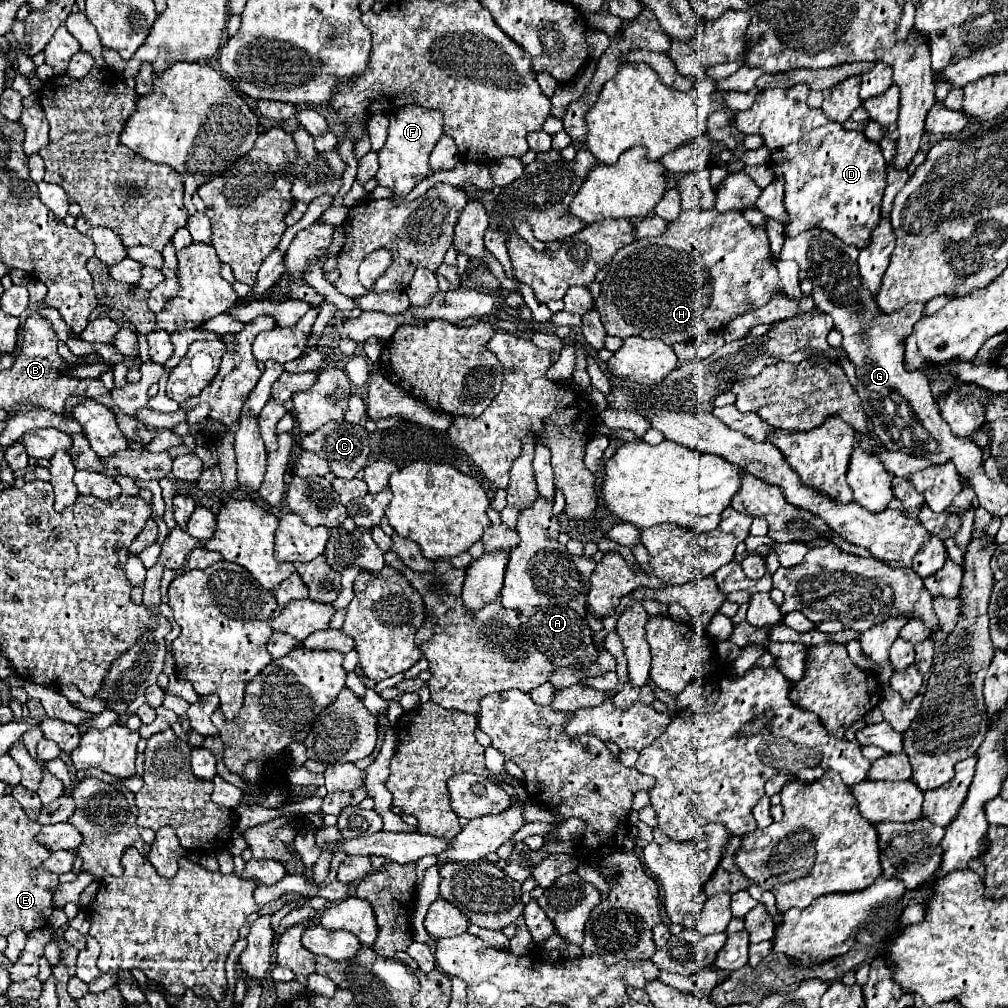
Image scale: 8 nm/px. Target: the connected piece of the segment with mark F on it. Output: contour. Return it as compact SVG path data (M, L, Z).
M407 105L391 113L389 135L379 149L379 171L375 175L377 185L391 189L395 195L405 197L421 179L429 175L429 155L443 135L443 117L435 109L423 109L421 105Z

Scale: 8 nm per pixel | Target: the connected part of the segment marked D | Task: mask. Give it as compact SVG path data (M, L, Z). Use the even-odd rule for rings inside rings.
M795 85L789 89L767 89L763 91L755 105L747 111L735 115L735 125L741 133L759 133L765 139L765 145L779 145L771 153L771 167L775 175L785 179L785 209L791 217L787 235L799 235L805 229L821 227L835 233L843 243L855 245L859 249L869 245L873 229L881 221L881 199L885 193L885 175L887 163L879 145L867 139L861 131L845 131L839 123L829 121L821 109L811 109L807 105L809 89L807 85Z

